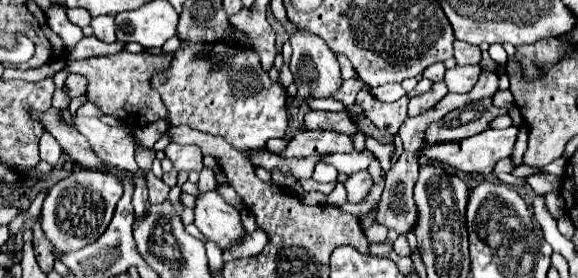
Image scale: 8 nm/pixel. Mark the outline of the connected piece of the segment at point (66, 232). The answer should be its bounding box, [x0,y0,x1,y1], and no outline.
[38,169,122,251]

